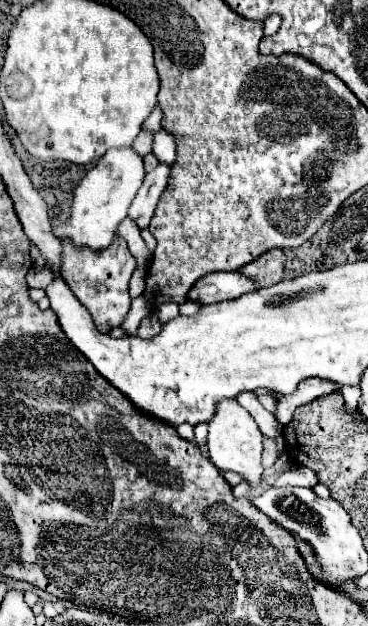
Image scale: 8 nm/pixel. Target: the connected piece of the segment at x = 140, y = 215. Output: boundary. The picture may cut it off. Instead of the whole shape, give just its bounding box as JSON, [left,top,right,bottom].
[128,163,172,229]

